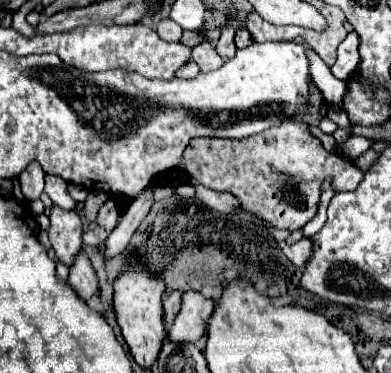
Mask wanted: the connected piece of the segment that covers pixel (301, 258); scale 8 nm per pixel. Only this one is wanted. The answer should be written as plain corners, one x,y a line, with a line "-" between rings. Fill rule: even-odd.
301,239
295,245
285,245
283,253
287,255
287,259
293,265
297,265
299,269
305,269
305,263
311,259
311,249
313,249
311,241
309,239

